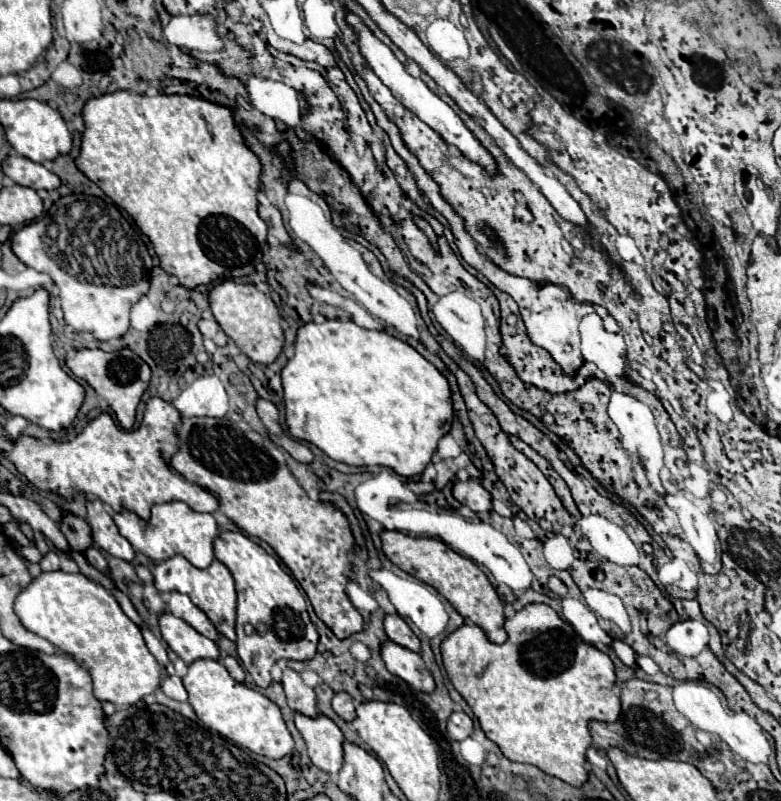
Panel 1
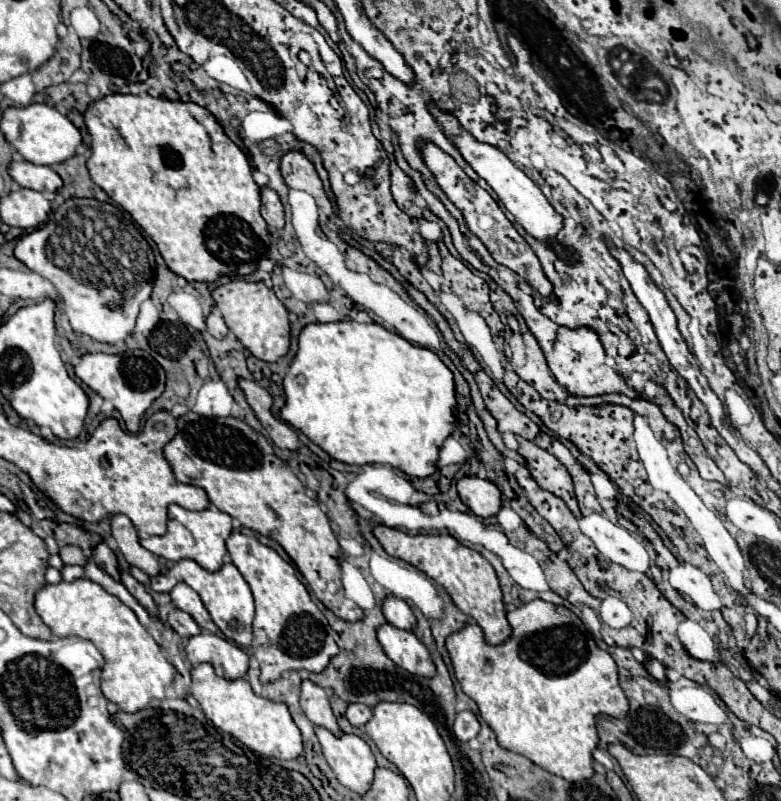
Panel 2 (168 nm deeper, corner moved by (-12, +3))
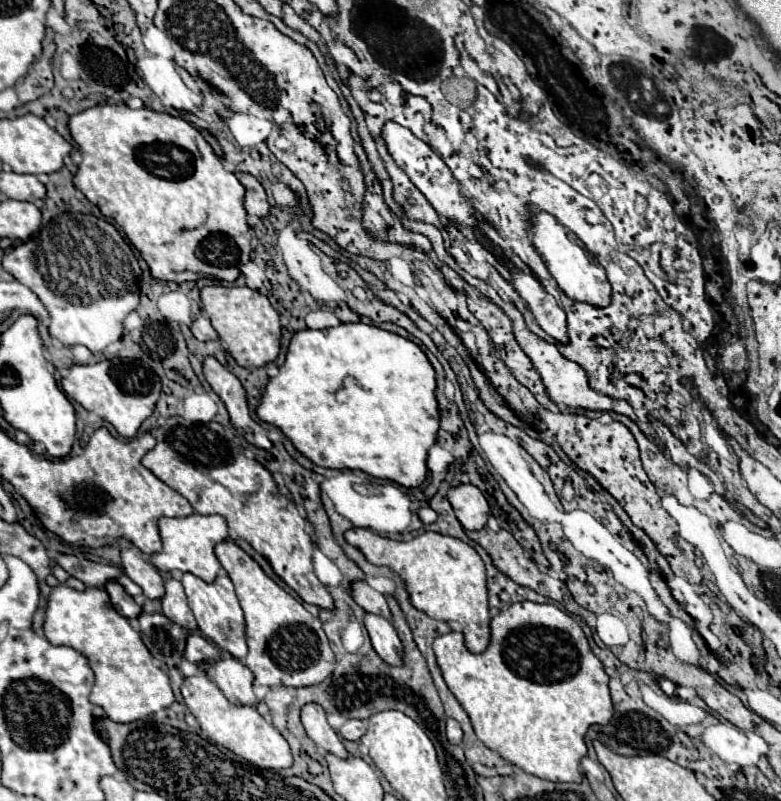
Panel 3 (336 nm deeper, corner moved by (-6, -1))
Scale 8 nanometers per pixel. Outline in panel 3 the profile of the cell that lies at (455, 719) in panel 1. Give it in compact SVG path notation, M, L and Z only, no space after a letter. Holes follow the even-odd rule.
M446 720L446 736L450 744L460 744L462 742L462 728L456 720Z

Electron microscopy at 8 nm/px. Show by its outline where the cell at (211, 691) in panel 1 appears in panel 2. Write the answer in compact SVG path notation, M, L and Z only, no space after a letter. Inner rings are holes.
M198 664L192 670L190 692L200 702L206 718L212 720L216 728L228 732L230 736L246 744L250 750L282 760L294 760L302 754L302 734L294 724L288 706L284 702L256 696L244 678L226 680L214 672L212 664Z

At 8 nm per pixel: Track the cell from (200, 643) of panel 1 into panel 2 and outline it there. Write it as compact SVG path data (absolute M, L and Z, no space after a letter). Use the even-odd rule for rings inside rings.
M200 632L184 640L184 650L194 666L208 662L214 666L216 674L226 680L246 676L248 670L246 652L238 648L234 642L228 642L226 638L220 638L210 632Z

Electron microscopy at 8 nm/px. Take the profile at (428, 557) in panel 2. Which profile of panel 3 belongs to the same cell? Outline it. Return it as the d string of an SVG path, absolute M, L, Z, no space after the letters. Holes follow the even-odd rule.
M350 528L344 532L344 538L348 544L356 546L368 562L396 572L404 580L410 604L414 608L436 620L458 622L462 626L466 648L474 654L486 650L490 642L486 570L482 558L472 546L438 532L424 532L410 542L398 542L378 536L368 528Z

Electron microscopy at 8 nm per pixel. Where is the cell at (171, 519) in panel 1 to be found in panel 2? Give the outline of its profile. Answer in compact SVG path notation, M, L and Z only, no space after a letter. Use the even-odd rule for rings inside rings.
M172 504L168 510L168 532L164 536L140 538L140 544L152 554L162 556L166 560L176 562L182 558L190 558L198 562L202 568L206 568L208 572L216 572L224 564L226 538L230 536L230 532L232 532L232 518L226 512L218 510L216 506L200 512L192 512L178 504Z

